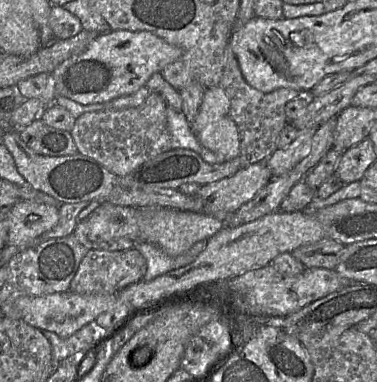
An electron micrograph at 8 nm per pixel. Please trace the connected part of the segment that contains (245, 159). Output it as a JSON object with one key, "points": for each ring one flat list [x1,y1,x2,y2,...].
{"points":[[229,44,226,46,225,65,219,86,229,97,230,116,239,130,240,158,243,167,266,161,278,149,279,136,288,123,285,106,297,98,300,92,292,88,279,88,270,93,263,93,250,86,244,79]]}

